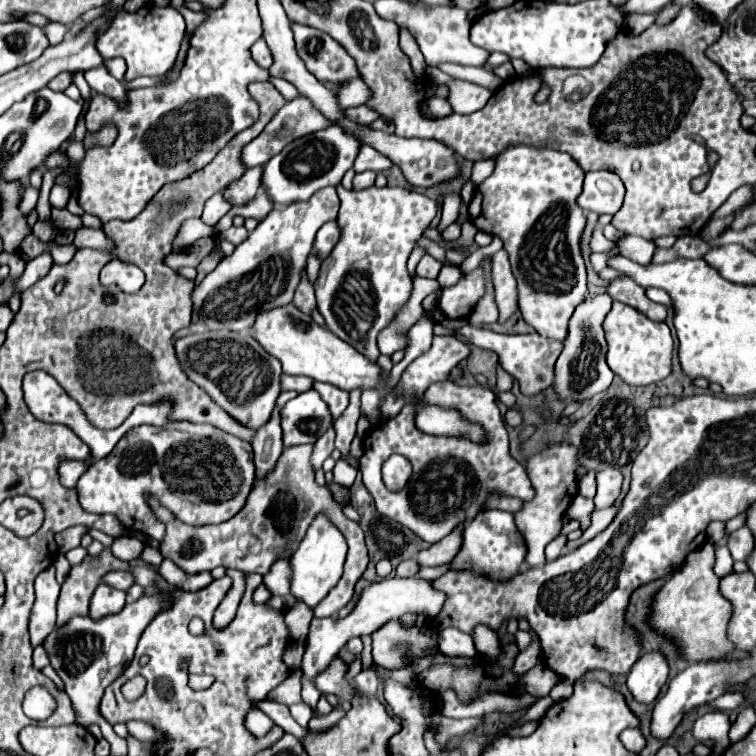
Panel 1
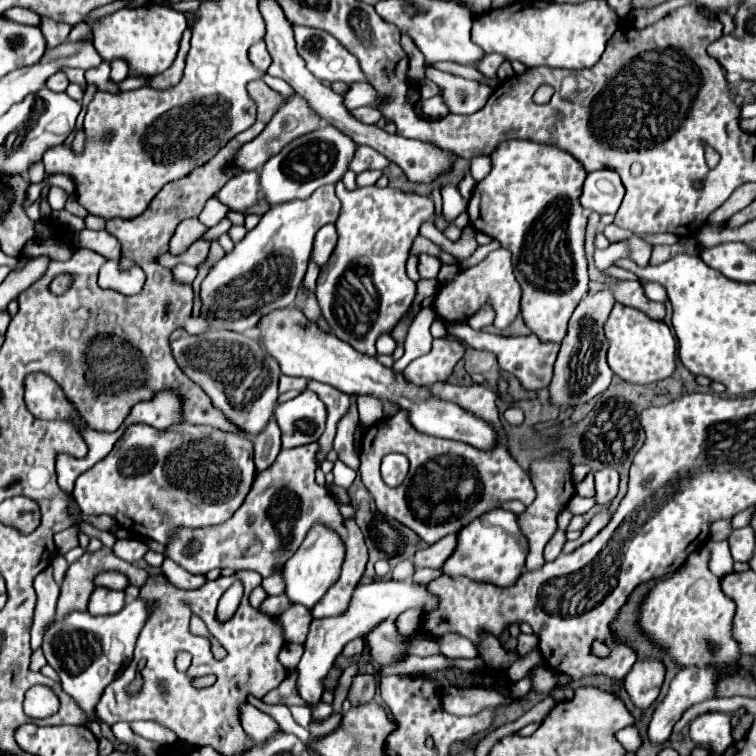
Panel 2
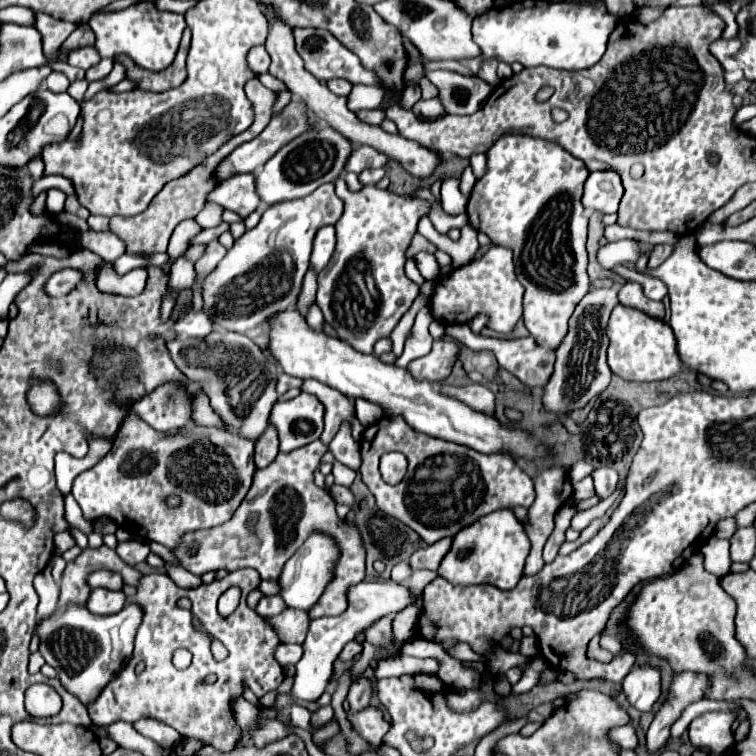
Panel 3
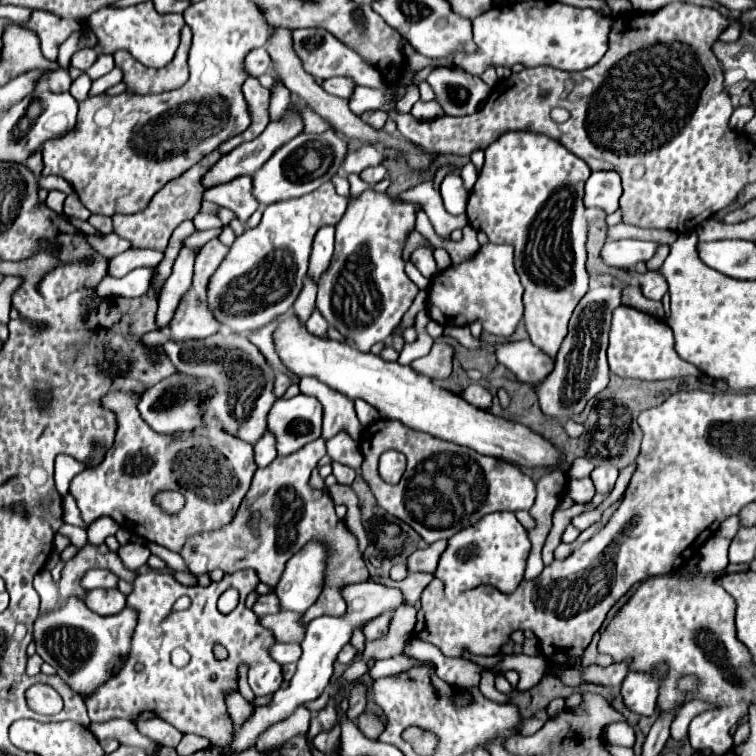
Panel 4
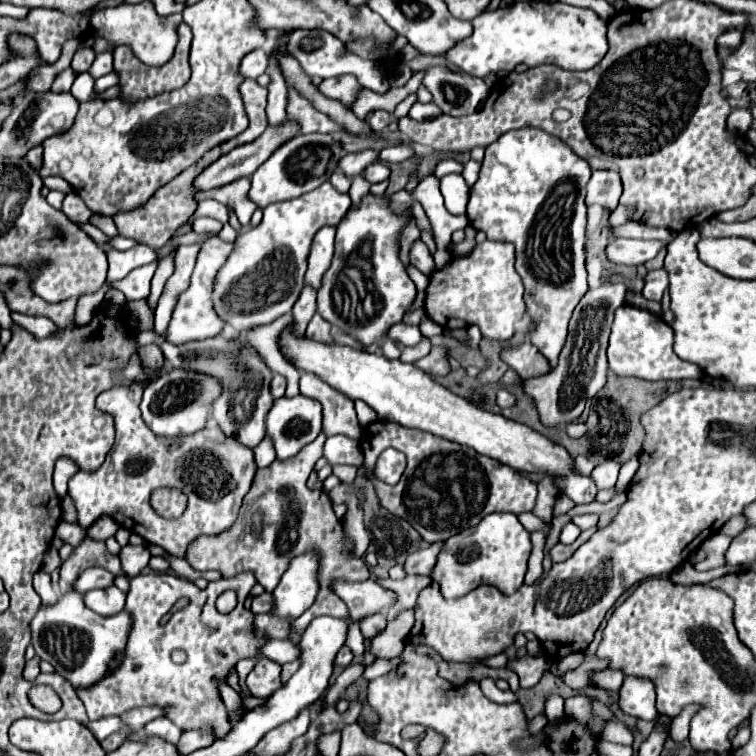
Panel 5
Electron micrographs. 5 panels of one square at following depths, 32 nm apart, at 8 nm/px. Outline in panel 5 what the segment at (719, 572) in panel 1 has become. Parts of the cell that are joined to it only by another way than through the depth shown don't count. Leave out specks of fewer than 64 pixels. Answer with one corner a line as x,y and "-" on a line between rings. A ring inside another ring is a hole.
722,534
710,536
710,538
702,544
704,552
706,552
706,558
704,558
702,562
695,564
693,567
700,572
704,572
724,566
724,552
728,550
730,542
732,542
732,538
722,536

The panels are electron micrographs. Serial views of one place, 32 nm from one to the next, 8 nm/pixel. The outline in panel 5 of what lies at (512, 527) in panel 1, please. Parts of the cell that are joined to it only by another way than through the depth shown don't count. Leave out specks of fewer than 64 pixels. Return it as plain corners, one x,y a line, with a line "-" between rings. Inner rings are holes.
494,512
484,516
478,526
468,528
466,532
458,532
446,540
430,578
440,584
446,598
464,596
480,584
496,586
502,594
514,594
524,582
530,550
530,534
518,522
518,518
512,512

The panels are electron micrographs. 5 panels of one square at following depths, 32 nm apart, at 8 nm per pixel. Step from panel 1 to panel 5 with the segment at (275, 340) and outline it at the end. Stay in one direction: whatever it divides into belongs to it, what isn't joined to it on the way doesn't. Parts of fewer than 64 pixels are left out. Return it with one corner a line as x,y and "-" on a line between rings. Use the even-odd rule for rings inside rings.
294,322
282,330
278,344
282,356
298,372
312,372
338,392
346,394
350,400
364,400
378,412
382,420
398,422
406,428
418,428
444,440
458,442
522,472
546,472
550,476
556,476
558,488
564,496
572,498
574,504
590,504
598,492
590,476
578,476
574,472
572,458
562,446
550,442
548,438
520,422
474,406
472,402
440,386
432,376
414,368
414,364
386,360
384,356
362,352
350,346
340,346
334,342
324,344
308,336
296,336

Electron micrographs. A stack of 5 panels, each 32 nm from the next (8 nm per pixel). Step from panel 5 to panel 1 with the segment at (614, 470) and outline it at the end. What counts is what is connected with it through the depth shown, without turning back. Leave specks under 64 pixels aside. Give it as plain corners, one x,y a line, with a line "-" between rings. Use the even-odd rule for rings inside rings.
606,468
606,470
598,472
596,480
598,480
598,492
594,496
596,508
612,506
622,490
622,480
624,480
622,472
616,468

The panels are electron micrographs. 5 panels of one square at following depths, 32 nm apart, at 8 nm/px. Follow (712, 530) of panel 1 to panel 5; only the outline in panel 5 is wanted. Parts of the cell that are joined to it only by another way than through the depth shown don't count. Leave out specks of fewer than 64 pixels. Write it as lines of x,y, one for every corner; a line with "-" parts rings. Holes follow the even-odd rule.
734,516
732,520
728,520
728,522
724,524
724,528
720,530
720,534
726,534
726,536
734,538
734,536
738,536
744,528
746,528
746,518
744,518
744,516

